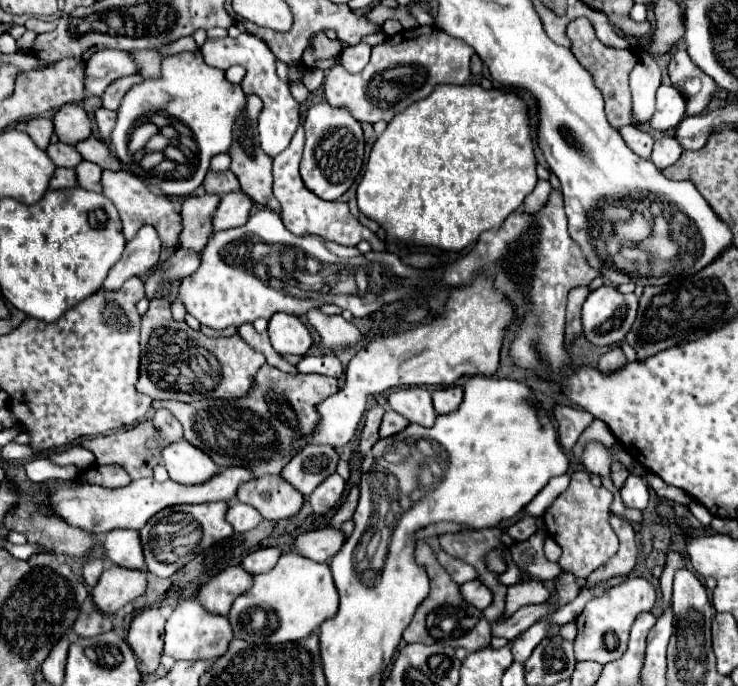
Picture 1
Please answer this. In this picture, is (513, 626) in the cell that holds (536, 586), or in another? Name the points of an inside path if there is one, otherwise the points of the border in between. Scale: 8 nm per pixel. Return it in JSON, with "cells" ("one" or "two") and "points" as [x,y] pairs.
{"cells":"two","points":[[503,618],[511,617],[516,611],[518,611],[518,609],[520,609],[520,607],[545,603]]}

